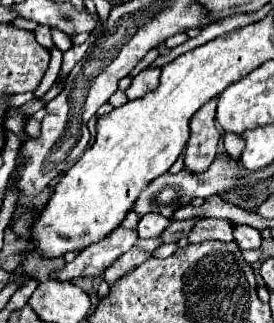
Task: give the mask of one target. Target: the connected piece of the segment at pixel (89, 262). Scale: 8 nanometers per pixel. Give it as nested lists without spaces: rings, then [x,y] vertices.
[[[123,226],[115,228],[103,240],[79,252],[73,262],[65,264],[63,270],[57,272],[57,280],[71,280],[79,276],[101,276],[121,254],[131,250],[137,238],[139,236],[135,230],[129,230]]]

